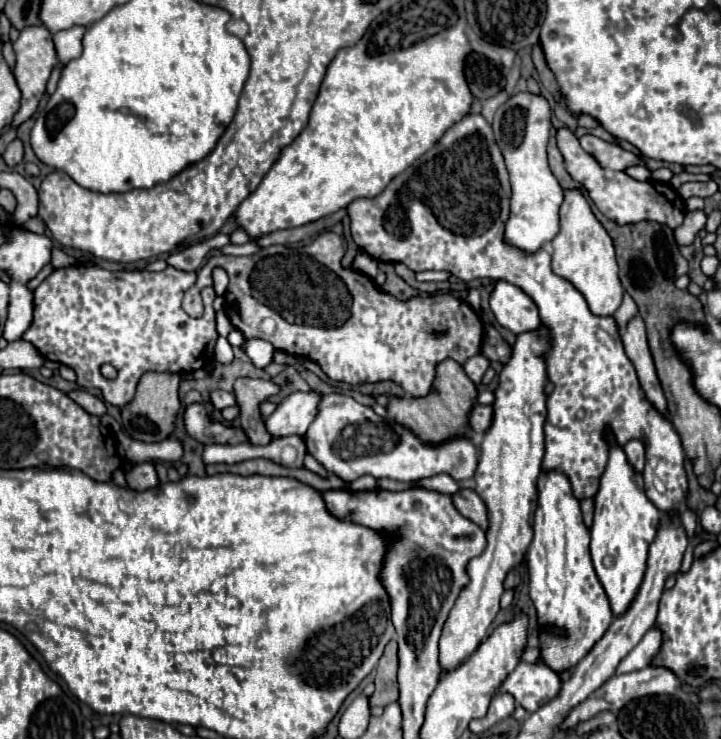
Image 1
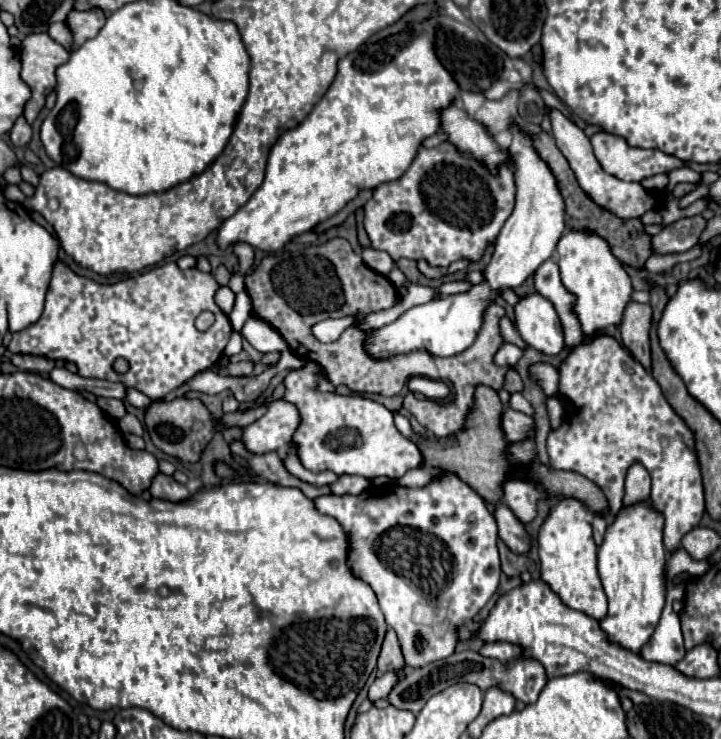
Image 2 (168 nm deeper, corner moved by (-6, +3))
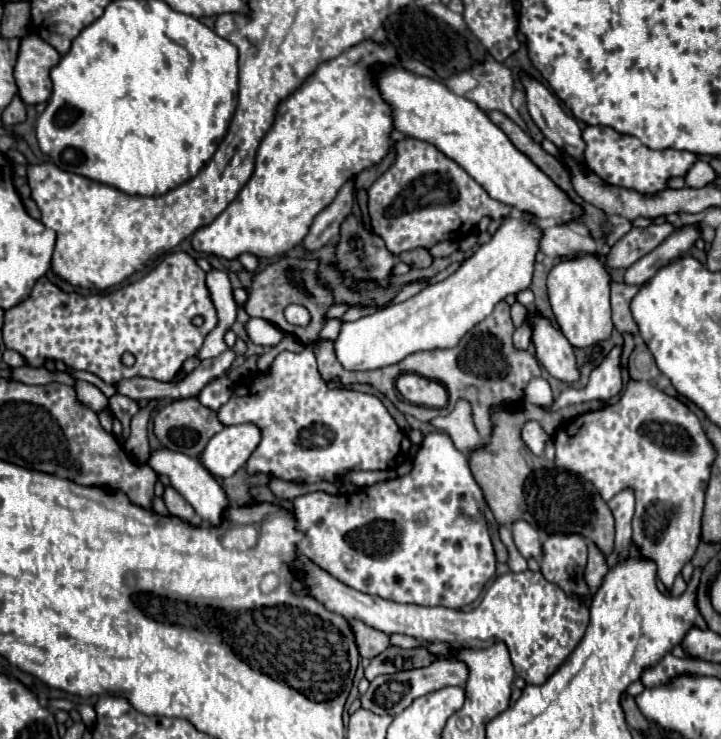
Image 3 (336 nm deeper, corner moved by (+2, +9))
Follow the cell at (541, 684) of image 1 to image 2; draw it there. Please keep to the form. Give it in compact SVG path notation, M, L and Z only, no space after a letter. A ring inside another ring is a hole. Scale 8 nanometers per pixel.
M456 651L446 659L428 663L426 667L420 667L414 671L408 671L406 677L400 679L392 687L386 701L396 709L406 709L406 711L418 713L432 695L444 691L452 683L472 683L472 685L480 687L482 691L486 691L488 687L502 687L504 691L510 691L516 699L520 699L528 705L528 703L534 703L538 699L546 681L548 681L548 677L544 675L544 667L540 667L540 663L536 663L534 659L500 663L496 659L486 659L476 651Z

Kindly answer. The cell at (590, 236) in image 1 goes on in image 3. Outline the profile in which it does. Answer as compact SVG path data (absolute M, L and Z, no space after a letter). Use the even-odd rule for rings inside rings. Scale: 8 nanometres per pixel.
M574 253L570 255L570 259L560 261L552 267L548 275L550 305L560 331L574 347L588 349L610 337L614 329L610 319L610 285L610 271L600 263L596 255L590 253Z

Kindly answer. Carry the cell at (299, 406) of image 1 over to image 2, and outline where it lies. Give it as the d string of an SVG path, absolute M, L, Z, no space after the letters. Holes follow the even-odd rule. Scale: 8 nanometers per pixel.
M282 399L272 401L266 415L256 423L248 425L242 431L240 441L244 443L248 453L268 453L268 451L284 451L292 439L292 431L296 431L300 423L300 415L292 403L284 403Z

